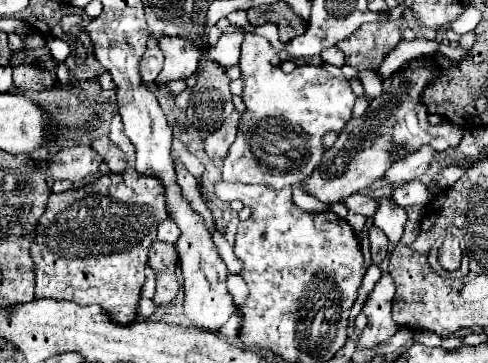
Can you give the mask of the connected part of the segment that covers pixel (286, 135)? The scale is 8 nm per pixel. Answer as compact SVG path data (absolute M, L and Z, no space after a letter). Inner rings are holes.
M246 34L238 68L244 82L242 100L246 110L240 118L238 136L224 158L222 178L226 182L262 184L274 190L304 184L322 162L326 152L324 134L342 132L352 118L356 94L350 82L330 76L320 66L300 66L292 74L284 74L278 52L266 38L256 34ZM278 146L290 148L278 150Z

